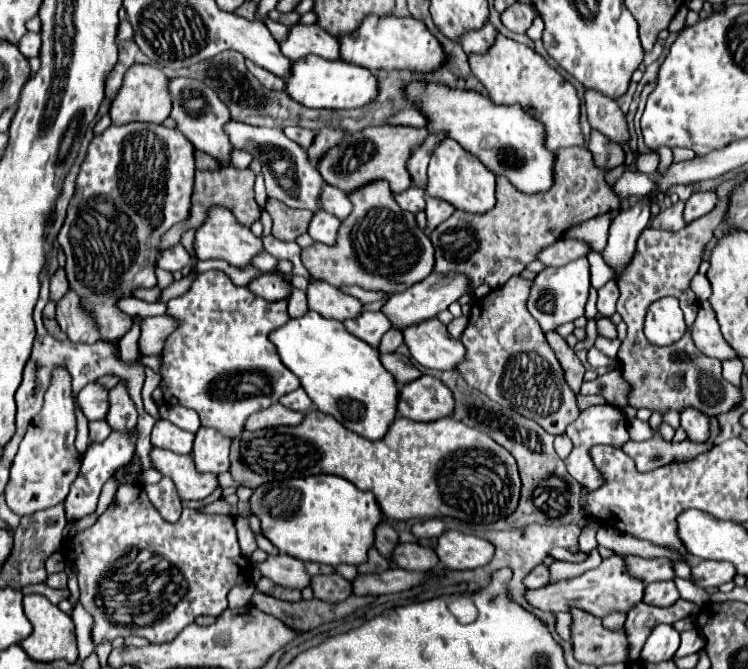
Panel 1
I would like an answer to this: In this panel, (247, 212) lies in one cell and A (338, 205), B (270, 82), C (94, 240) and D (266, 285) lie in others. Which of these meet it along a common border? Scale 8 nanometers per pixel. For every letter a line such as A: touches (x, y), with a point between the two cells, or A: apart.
A: apart
B: apart
C: touches (189, 212)
D: apart

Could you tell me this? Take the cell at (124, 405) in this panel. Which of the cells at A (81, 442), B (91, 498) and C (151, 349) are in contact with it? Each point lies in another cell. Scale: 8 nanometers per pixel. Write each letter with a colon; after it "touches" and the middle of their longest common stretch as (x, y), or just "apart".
A: apart
B: touches (123, 432)
C: apart

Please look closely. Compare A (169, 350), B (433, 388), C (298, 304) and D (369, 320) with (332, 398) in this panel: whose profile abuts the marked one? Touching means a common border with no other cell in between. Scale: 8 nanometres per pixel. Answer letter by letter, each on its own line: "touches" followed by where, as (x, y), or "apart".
A: touches (279, 356)
B: touches (396, 401)
C: touches (300, 315)
D: touches (358, 337)

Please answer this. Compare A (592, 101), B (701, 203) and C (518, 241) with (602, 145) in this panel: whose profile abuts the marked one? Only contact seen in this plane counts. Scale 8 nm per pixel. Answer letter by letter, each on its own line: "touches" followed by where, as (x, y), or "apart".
A: touches (607, 137)
B: apart
C: touches (593, 161)

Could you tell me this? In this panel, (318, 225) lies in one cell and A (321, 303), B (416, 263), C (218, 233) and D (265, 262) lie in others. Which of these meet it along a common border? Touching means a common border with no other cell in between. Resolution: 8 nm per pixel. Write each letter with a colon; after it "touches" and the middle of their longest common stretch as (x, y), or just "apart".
A: apart
B: touches (336, 238)
C: apart
D: apart

